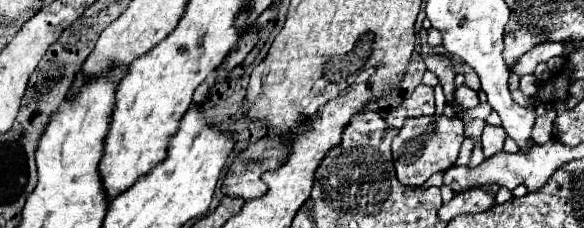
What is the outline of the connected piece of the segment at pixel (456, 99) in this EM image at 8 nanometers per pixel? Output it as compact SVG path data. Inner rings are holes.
M459 85L453 93L453 99L449 101L449 105L461 105L461 107L475 107L479 105L479 97L473 89L469 89L467 85Z

